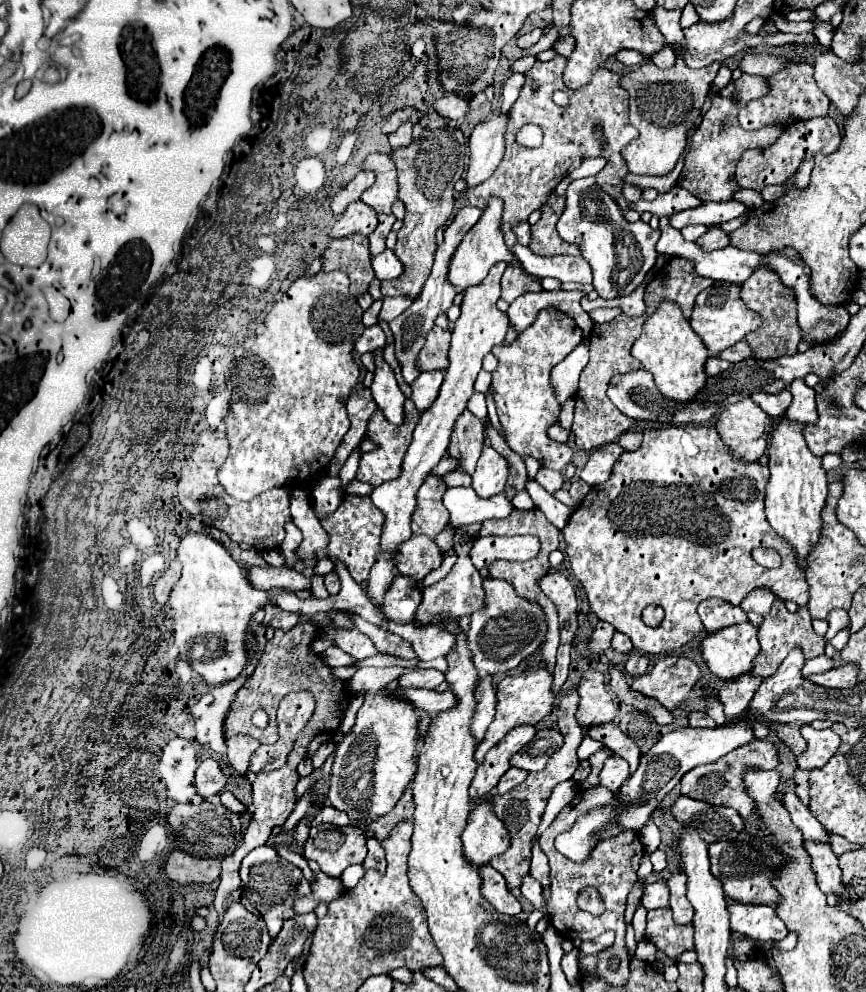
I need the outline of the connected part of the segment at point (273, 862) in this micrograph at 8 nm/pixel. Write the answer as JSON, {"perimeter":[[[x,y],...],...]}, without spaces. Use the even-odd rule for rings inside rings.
{"perimeter":[[[270,845],[256,847],[254,851],[250,851],[244,857],[242,867],[240,867],[240,879],[244,883],[244,895],[250,901],[250,905],[266,919],[264,923],[268,923],[268,935],[276,937],[280,933],[280,927],[284,923],[282,921],[284,913],[292,911],[292,903],[296,897],[296,885],[298,885],[300,877],[302,877],[302,871],[296,865],[282,861]]]}

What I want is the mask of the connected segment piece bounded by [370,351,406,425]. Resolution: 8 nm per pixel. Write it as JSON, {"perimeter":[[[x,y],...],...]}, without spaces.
{"perimeter":[[[374,351],[374,381],[370,385],[372,397],[378,405],[378,409],[384,411],[386,419],[394,425],[402,425],[404,421],[404,393],[400,391],[396,377],[394,377],[394,369],[384,361],[382,351]]]}

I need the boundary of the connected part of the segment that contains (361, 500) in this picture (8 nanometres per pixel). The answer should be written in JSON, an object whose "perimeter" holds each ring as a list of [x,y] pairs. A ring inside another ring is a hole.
{"perimeter":[[[344,497],[336,513],[322,521],[322,525],[330,535],[328,555],[346,563],[354,581],[366,581],[368,571],[376,561],[376,551],[380,551],[380,531],[384,525],[384,515],[380,515],[370,497]]]}

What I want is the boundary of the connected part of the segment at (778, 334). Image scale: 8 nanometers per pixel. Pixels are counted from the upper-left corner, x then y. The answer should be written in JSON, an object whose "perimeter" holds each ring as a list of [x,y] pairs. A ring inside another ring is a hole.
{"perimeter":[[[756,269],[756,273],[742,285],[742,299],[748,309],[756,311],[762,319],[762,327],[746,335],[746,343],[754,349],[754,359],[778,359],[782,355],[794,355],[798,351],[798,343],[802,341],[802,331],[796,321],[796,299],[792,289],[784,287],[774,271]]]}

